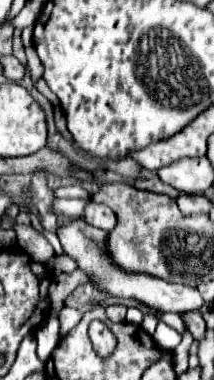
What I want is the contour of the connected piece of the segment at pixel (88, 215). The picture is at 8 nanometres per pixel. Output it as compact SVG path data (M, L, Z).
M90 202L86 206L86 212L84 212L84 218L88 224L96 226L96 228L102 228L102 230L112 230L116 226L116 214L104 206L104 204L96 204L96 202Z

